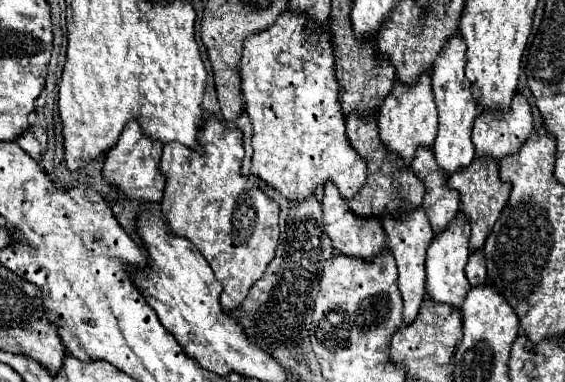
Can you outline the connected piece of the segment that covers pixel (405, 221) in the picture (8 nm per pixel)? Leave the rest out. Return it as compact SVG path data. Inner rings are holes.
M416 209L416 211L406 213L406 215L404 213L402 215L390 215L388 213L388 217L382 217L382 225L384 225L386 237L388 237L386 249L392 253L396 267L398 267L398 273L400 273L398 285L400 285L400 293L404 299L404 325L410 325L418 317L420 305L424 301L424 279L426 279L424 259L426 259L426 251L432 243L434 233L432 233L430 221L422 209Z

